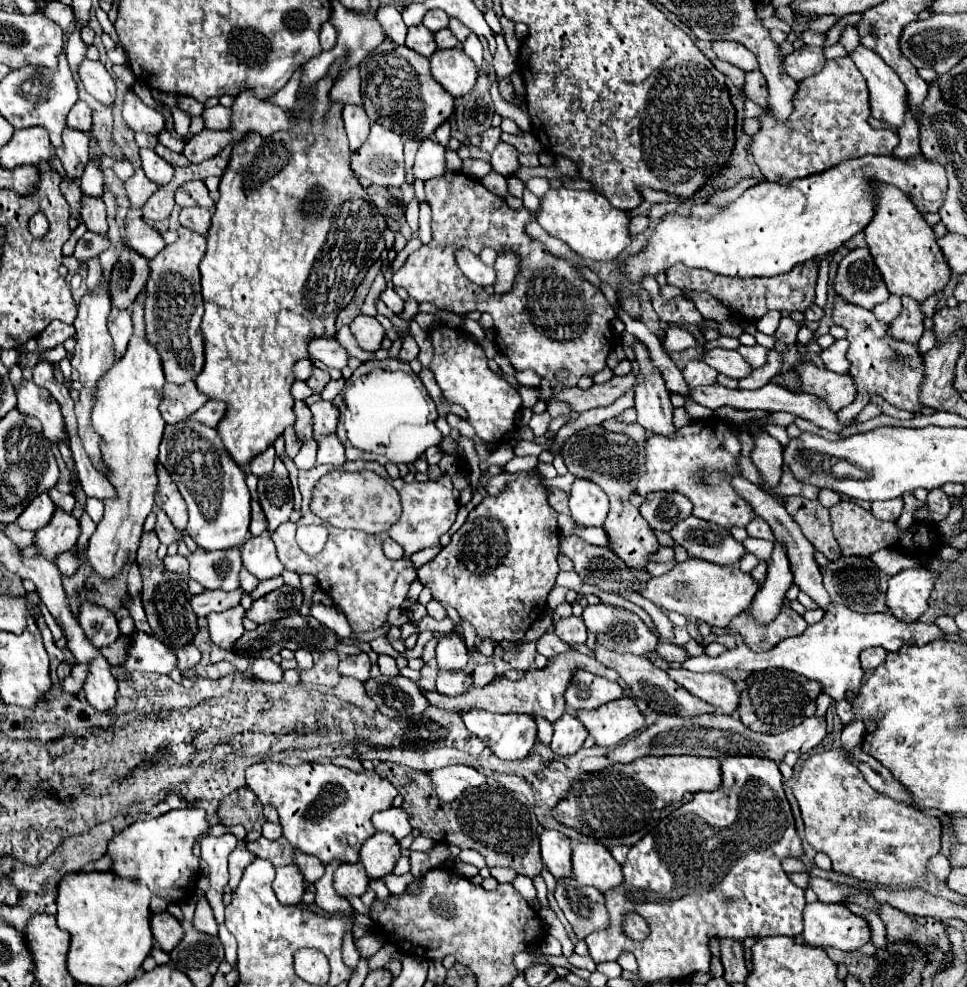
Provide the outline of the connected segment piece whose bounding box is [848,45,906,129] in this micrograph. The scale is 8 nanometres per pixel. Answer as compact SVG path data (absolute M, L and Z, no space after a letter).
M858 45L854 51L850 51L848 57L854 61L854 65L866 79L870 91L872 117L886 121L898 129L906 113L906 103L904 103L906 87L896 75L896 71L864 45Z

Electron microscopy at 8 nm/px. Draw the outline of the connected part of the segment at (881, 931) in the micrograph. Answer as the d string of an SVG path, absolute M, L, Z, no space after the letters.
M844 903L844 905L850 907L854 913L862 915L862 917L870 923L870 927L872 927L872 943L874 943L874 947L876 947L876 949L884 949L888 941L886 941L886 929L884 929L882 919L880 919L876 913L870 913L870 911L866 911L866 909L854 905L854 903Z

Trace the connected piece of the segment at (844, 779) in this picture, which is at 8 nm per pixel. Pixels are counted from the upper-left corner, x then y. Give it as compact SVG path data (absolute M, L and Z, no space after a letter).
M830 749L814 753L802 765L802 771L794 783L794 795L798 799L802 819L806 825L806 839L816 851L830 857L832 869L868 883L878 883L886 887L914 885L922 875L926 875L926 863L940 851L940 821L920 815L912 805L904 805L884 793L872 789L864 775L844 757L842 749Z

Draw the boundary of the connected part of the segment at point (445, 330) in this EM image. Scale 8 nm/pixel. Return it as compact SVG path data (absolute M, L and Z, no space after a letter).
M442 325L432 333L432 345L434 359L430 363L430 371L434 373L442 395L468 411L468 423L474 425L474 431L482 441L498 445L494 441L506 439L516 427L516 413L522 407L518 389L490 371L482 347L466 333Z

